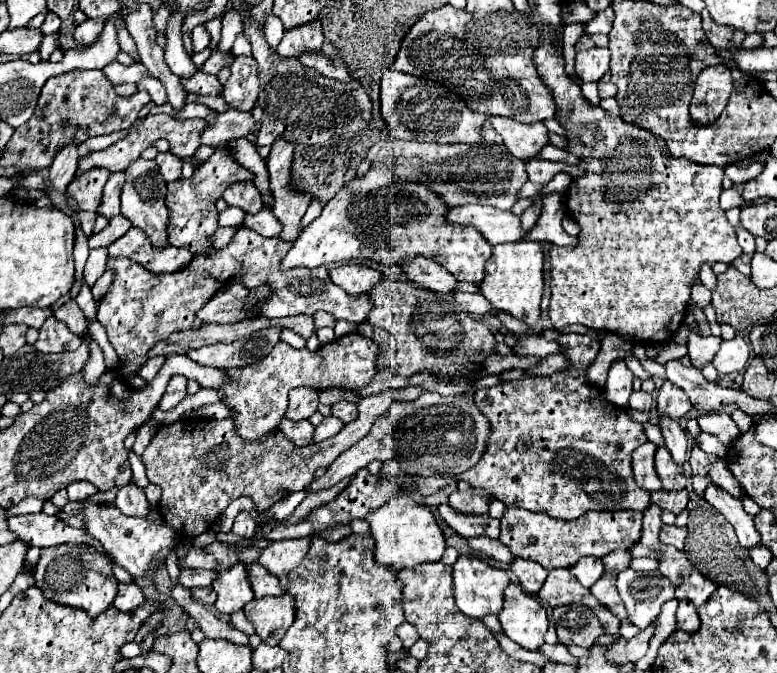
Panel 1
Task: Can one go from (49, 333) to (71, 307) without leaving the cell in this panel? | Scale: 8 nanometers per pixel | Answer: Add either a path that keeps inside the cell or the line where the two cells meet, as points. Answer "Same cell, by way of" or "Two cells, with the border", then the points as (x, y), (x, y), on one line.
Two cells, with the border (53, 317), (65, 322), (65, 325), (68, 325), (68, 328), (74, 334), (83, 336)

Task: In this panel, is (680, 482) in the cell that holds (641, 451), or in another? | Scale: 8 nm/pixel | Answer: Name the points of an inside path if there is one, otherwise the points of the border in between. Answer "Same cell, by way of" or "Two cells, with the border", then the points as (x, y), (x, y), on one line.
Two cells, with the border (659, 447), (655, 455), (655, 467), (656, 472), (658, 473), (660, 480), (662, 481), (663, 489)

